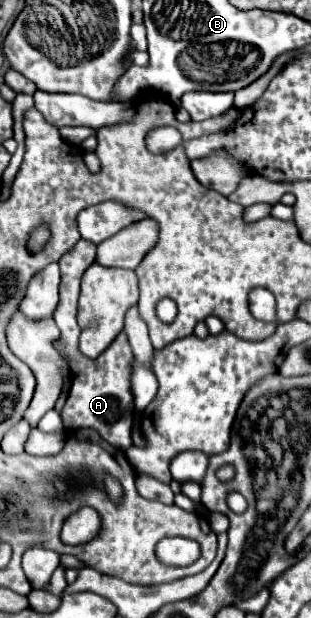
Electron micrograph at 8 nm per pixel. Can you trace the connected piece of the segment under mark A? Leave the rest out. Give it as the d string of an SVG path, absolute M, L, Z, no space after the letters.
M81 239L69 253L59 259L61 267L61 289L59 289L59 305L55 309L55 323L61 331L61 337L55 341L55 349L65 357L69 363L71 373L71 389L67 403L61 411L61 419L67 431L91 427L99 431L99 435L111 443L113 447L125 451L133 445L131 441L131 427L133 427L133 391L131 391L131 375L133 375L133 361L135 355L131 351L127 333L121 331L117 339L109 345L109 349L99 355L97 359L85 357L79 347L79 325L77 325L77 299L79 299L79 283L85 269L95 261L95 245Z

